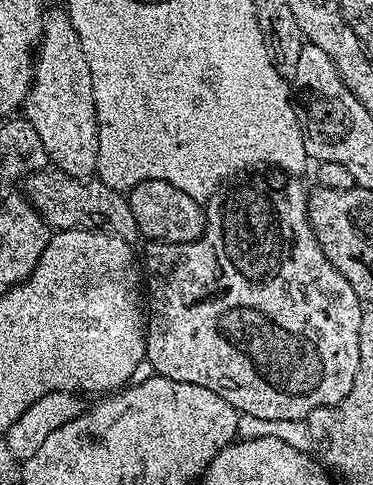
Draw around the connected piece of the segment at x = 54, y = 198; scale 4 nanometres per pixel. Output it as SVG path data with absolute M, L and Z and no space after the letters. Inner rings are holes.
M47 170L25 177L25 184L25 195L29 203L42 215L42 219L51 229L70 232L73 228L88 228L131 242L139 239L140 233L136 226L136 217L132 215L129 199L123 193L112 190L112 186L108 186L103 180Z

